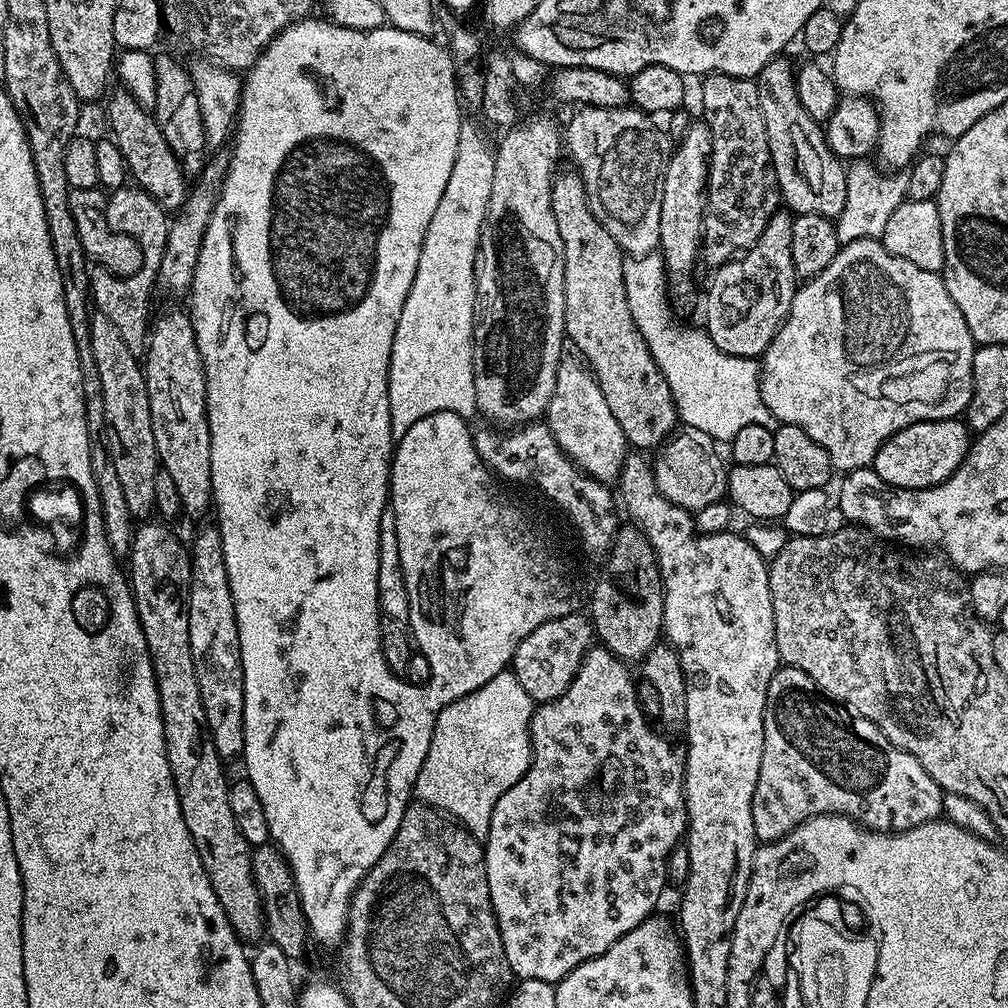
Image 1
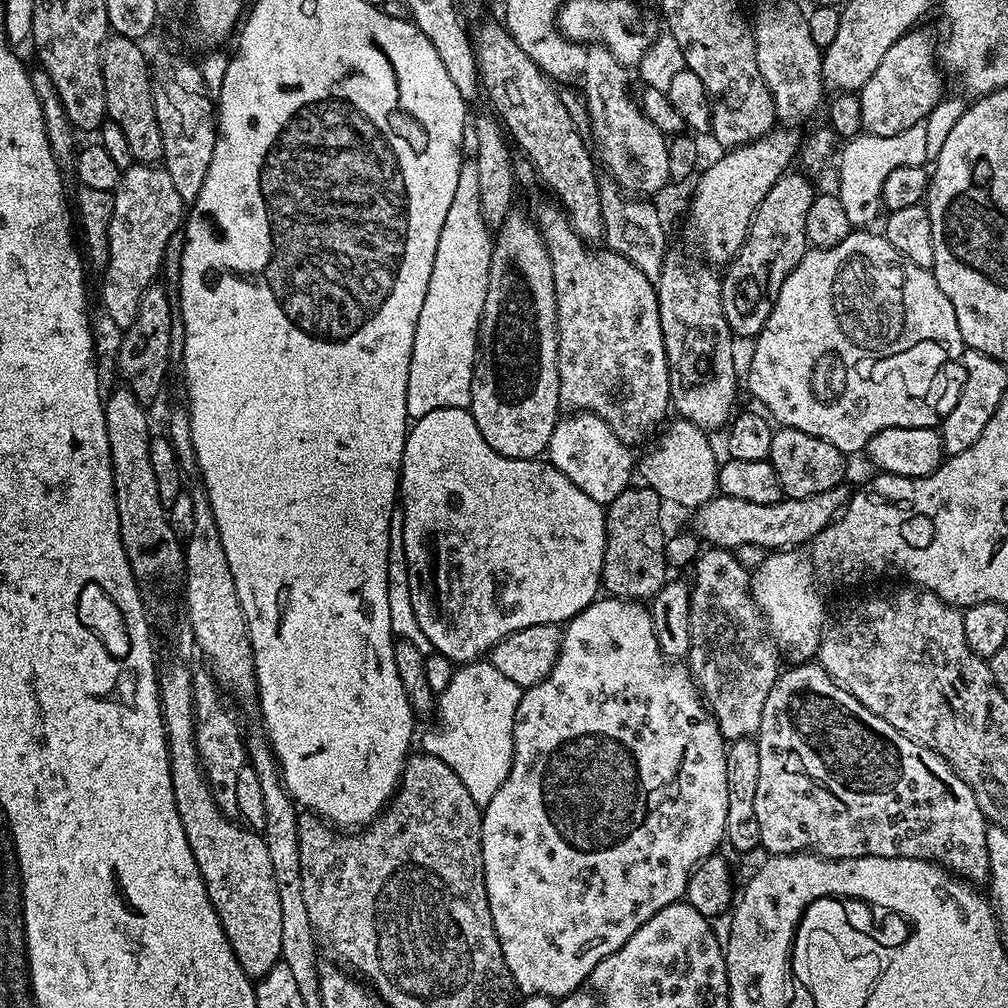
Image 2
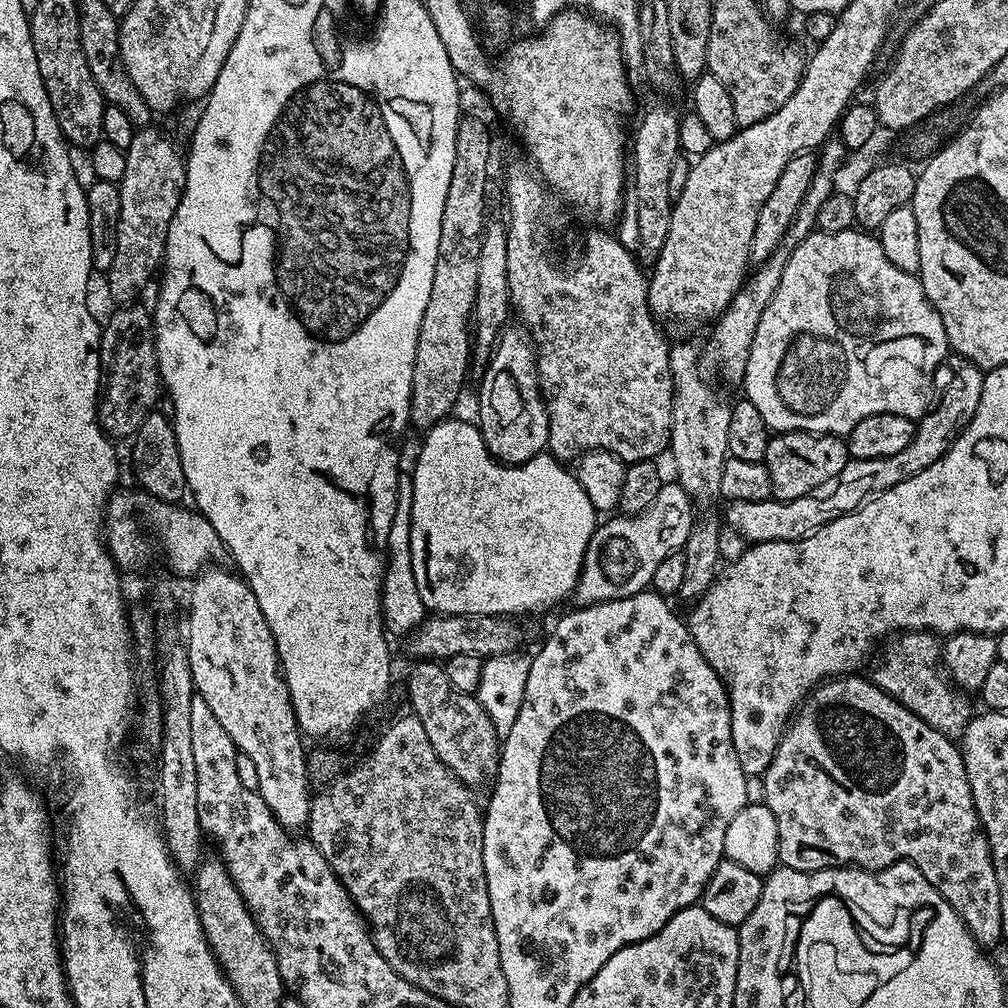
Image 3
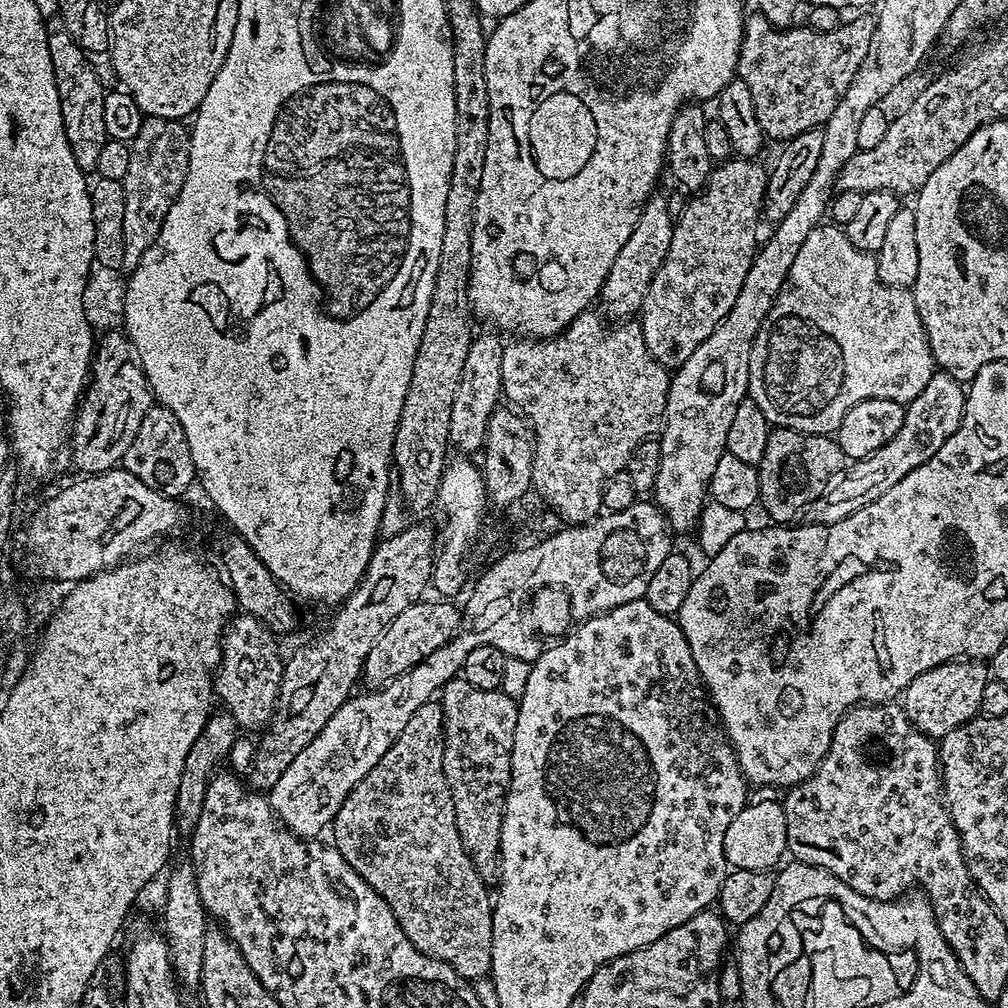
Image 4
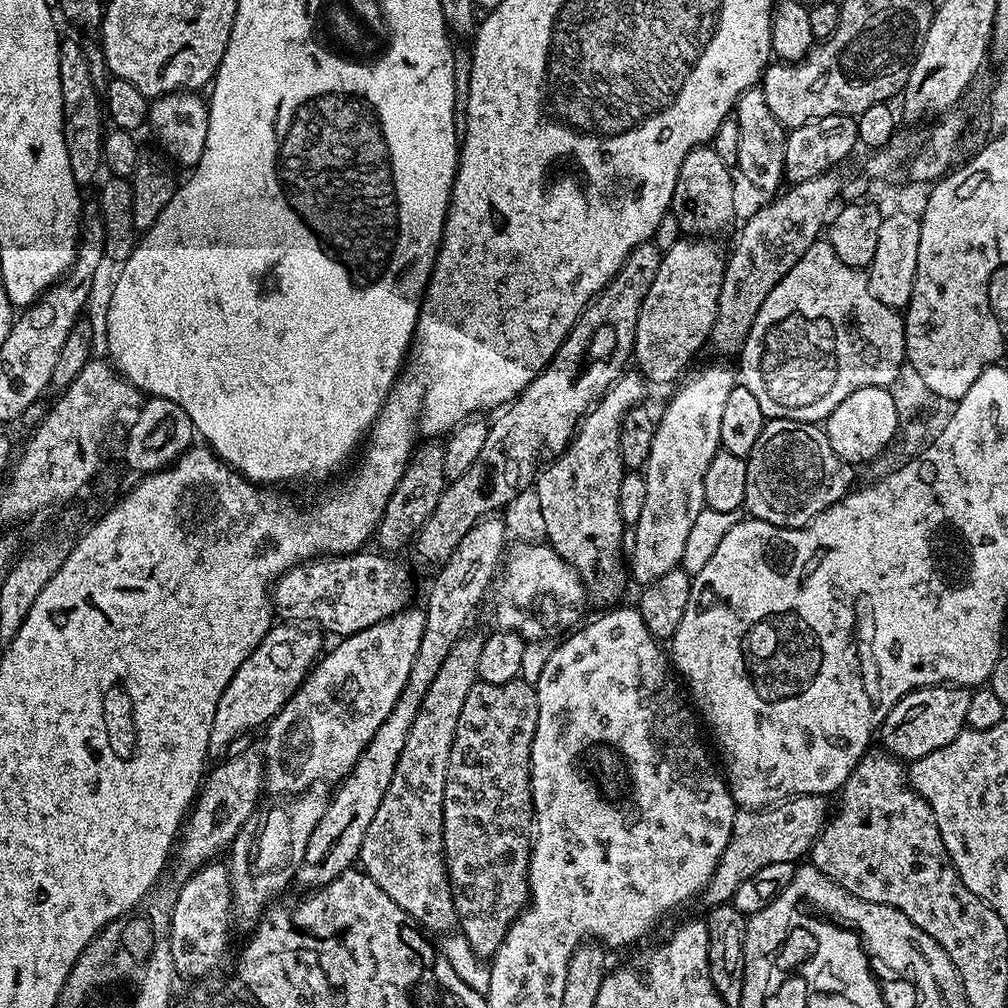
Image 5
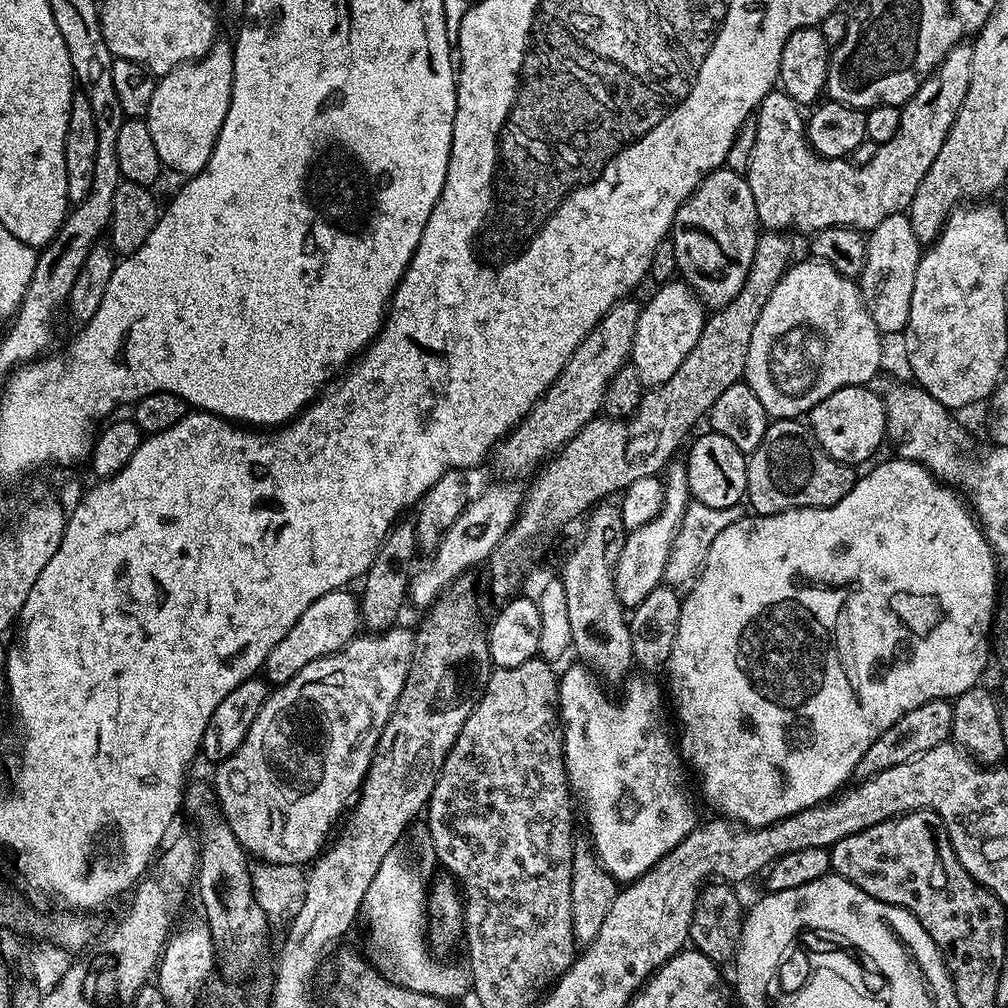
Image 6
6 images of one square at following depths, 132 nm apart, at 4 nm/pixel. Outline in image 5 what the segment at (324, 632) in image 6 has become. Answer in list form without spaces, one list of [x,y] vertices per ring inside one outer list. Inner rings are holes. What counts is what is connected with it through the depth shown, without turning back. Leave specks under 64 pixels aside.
[[[296,622],[277,623],[266,634],[266,638],[262,638],[250,658],[238,666],[234,678],[230,678],[226,690],[222,690],[218,698],[218,710],[214,710],[214,726],[210,726],[208,743],[209,757],[223,757],[229,751],[232,741],[239,736],[251,733],[251,728],[263,729],[300,689],[321,655],[321,633],[311,632],[308,628],[311,627]]]

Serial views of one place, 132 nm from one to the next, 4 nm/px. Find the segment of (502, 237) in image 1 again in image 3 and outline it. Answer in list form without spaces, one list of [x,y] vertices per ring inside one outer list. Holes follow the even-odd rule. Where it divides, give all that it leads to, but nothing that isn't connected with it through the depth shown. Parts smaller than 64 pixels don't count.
[[[523,326],[505,327],[492,357],[482,369],[478,427],[489,454],[501,464],[521,464],[541,455],[548,446],[548,408],[540,391],[536,350]]]

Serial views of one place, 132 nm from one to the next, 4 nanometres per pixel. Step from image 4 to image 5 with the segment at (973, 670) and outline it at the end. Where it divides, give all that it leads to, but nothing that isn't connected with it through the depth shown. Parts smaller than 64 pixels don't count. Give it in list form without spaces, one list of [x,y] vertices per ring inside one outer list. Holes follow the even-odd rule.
[[[936,684],[932,688],[919,688],[906,694],[892,708],[887,709],[884,725],[880,727],[878,740],[881,740],[883,751],[899,758],[904,762],[911,762],[930,754],[934,750],[942,750],[946,742],[954,742],[958,734],[965,731],[966,713],[970,711],[972,692],[964,686],[949,686]]]

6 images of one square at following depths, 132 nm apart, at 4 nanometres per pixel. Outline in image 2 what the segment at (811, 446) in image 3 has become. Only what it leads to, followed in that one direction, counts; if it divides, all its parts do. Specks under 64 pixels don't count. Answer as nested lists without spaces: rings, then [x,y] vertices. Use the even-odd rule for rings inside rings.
[[[777,427],[772,433],[768,459],[771,460],[778,474],[778,482],[782,486],[785,497],[790,500],[810,498],[814,494],[822,494],[845,483],[845,453],[839,452],[830,442],[814,434],[806,434],[802,430]]]

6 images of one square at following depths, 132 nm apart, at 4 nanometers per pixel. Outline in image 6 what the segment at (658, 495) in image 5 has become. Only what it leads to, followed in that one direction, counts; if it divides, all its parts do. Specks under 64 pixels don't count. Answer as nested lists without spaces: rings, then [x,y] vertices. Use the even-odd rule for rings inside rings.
[[[669,463],[663,473],[664,501],[658,518],[646,522],[638,530],[628,532],[624,537],[622,554],[618,554],[618,562],[614,570],[614,590],[618,594],[618,602],[625,610],[631,610],[650,594],[650,590],[661,587],[666,570],[666,558],[670,558],[670,546],[676,537],[678,526],[686,514],[690,497],[688,494],[688,469],[683,463]]]

